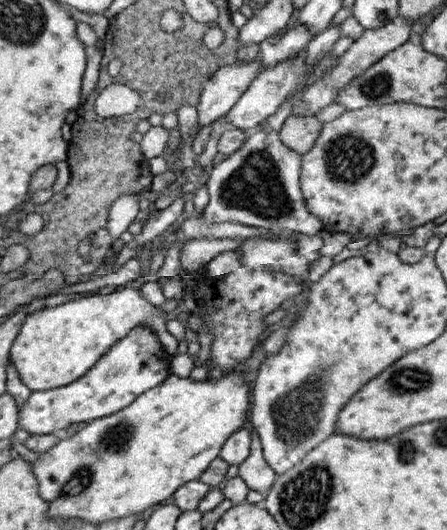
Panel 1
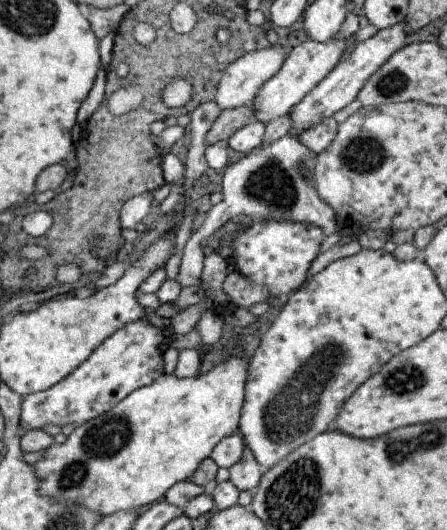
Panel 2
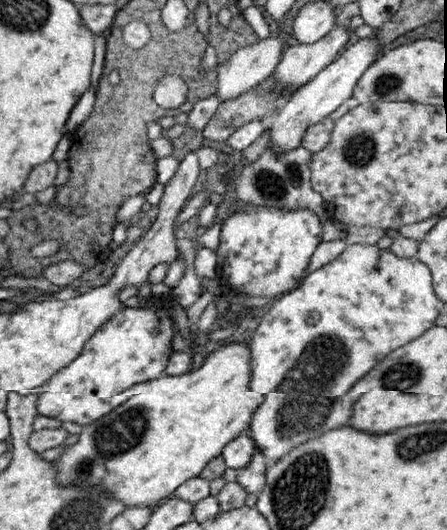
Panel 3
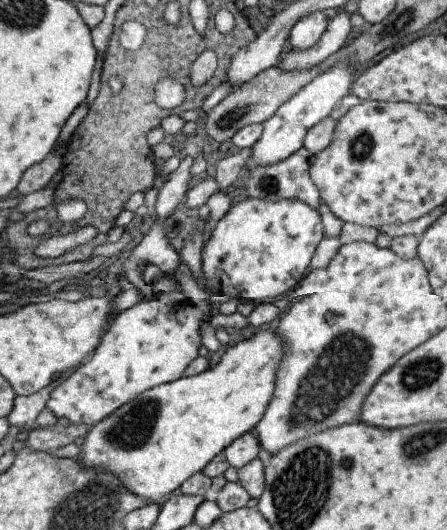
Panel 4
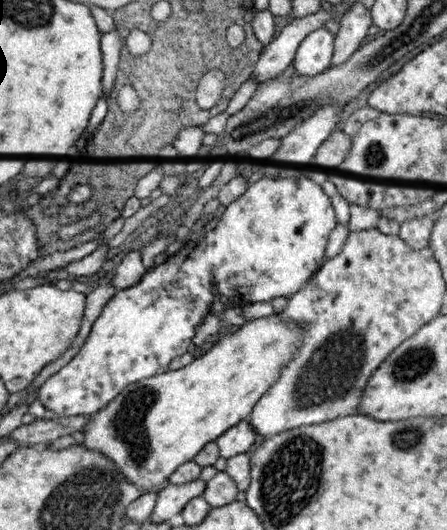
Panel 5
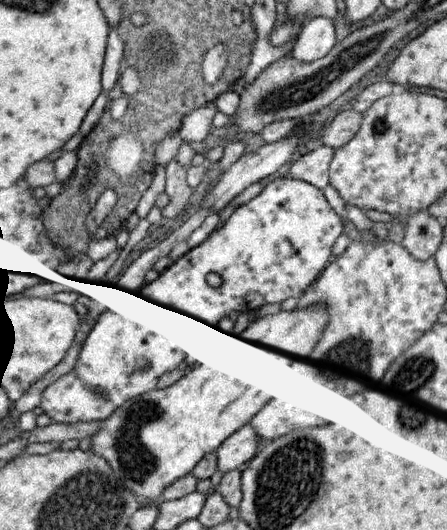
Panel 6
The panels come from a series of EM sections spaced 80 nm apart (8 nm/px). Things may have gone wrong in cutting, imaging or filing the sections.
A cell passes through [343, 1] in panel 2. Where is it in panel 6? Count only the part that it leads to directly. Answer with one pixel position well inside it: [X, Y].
[316, 39]

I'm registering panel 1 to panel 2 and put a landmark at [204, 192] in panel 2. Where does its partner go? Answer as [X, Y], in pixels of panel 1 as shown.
[193, 194]

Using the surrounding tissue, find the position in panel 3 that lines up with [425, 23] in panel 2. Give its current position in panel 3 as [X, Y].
[417, 23]

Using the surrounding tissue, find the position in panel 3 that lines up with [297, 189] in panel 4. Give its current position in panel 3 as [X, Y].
[299, 189]

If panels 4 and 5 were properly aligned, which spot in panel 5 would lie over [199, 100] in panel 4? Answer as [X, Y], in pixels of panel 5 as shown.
[209, 115]

